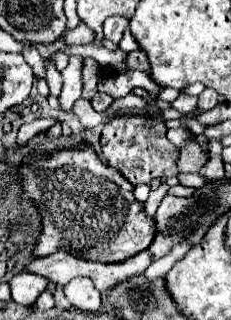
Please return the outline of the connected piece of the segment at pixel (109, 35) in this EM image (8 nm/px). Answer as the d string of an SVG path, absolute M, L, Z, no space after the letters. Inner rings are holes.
M111 16L103 24L103 34L105 34L107 40L111 40L111 42L117 44L121 40L121 36L123 36L123 32L125 32L127 26L129 26L127 18L123 18L123 16Z

